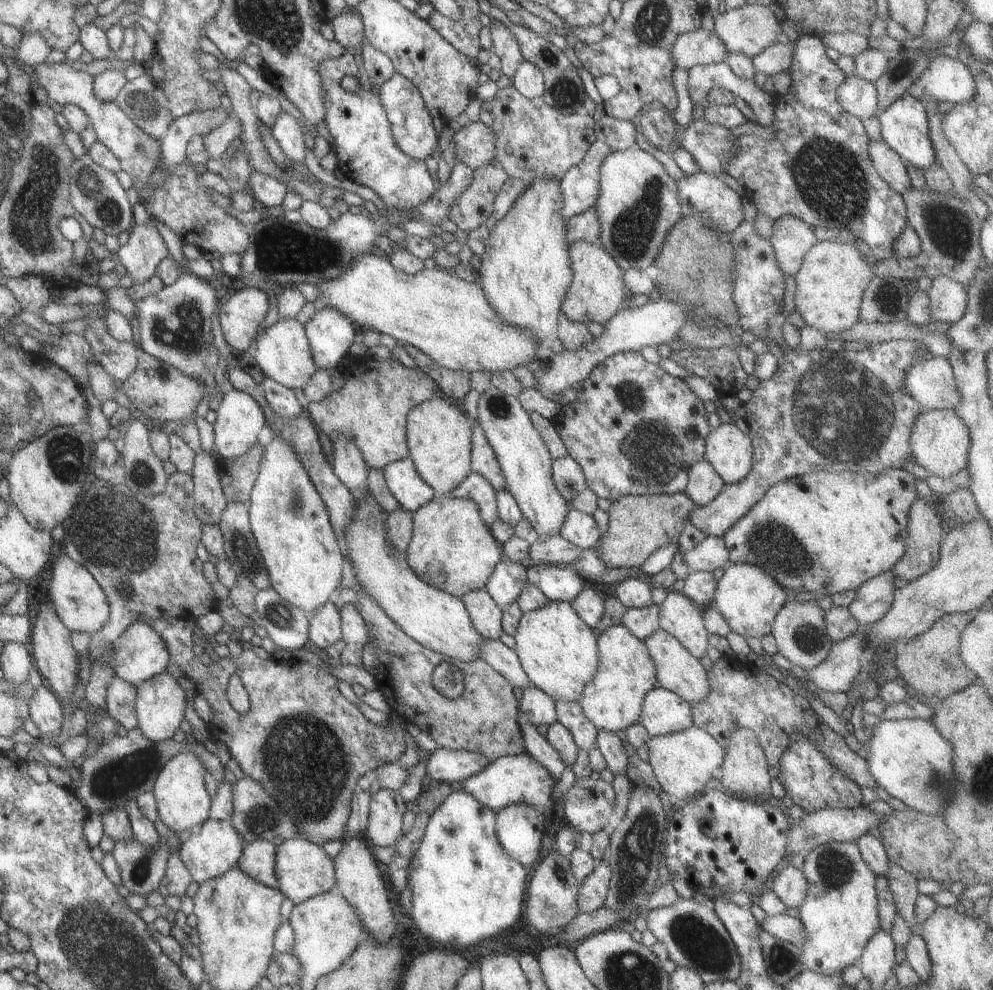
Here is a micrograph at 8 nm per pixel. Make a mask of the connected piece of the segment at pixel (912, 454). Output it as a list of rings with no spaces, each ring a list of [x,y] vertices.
[[[930,409],[918,414],[911,426],[907,446],[909,446],[909,461],[921,466],[929,476],[951,478],[965,467],[969,434],[963,422],[955,418],[951,409]]]

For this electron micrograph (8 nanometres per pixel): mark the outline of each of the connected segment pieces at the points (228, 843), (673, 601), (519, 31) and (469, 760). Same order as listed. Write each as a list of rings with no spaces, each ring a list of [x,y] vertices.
[[[207,819],[199,828],[199,832],[191,834],[187,840],[180,842],[176,850],[177,858],[189,870],[191,882],[197,882],[198,885],[201,885],[211,878],[224,874],[226,870],[235,865],[239,860],[244,844],[244,840],[229,821]]]
[[[672,589],[658,605],[659,629],[670,634],[696,659],[705,655],[710,635],[703,627],[702,614],[680,591]]]
[[[505,19],[503,23],[505,30],[511,32],[515,44],[519,44],[522,60],[531,62],[541,72],[544,92],[541,98],[544,100],[544,103],[564,115],[575,113],[577,108],[581,108],[586,94],[576,68],[567,60],[567,56],[565,56],[563,51],[547,42],[542,35],[538,35],[523,26],[512,24]]]
[[[437,747],[425,764],[425,780],[461,782],[483,770],[490,763],[488,758],[473,751],[451,750]]]

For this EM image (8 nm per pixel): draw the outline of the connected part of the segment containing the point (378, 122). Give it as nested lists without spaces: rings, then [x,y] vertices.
[[[346,51],[335,60],[321,62],[319,76],[323,86],[322,122],[331,135],[329,147],[337,155],[336,166],[342,178],[371,188],[388,208],[405,211],[431,200],[433,179],[427,173],[424,160],[413,160],[396,147],[377,92],[359,87],[357,92],[350,93],[339,86],[343,78],[359,76],[354,56]]]

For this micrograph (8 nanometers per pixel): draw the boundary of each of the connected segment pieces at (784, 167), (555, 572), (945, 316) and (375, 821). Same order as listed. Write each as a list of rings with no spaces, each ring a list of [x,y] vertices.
[[[803,35],[793,41],[793,54],[791,54],[792,62],[789,68],[789,77],[791,77],[791,84],[785,92],[785,94],[773,94],[773,119],[771,120],[771,126],[775,130],[773,138],[759,138],[759,136],[739,136],[735,138],[735,154],[727,166],[727,175],[733,177],[735,180],[740,181],[742,185],[751,192],[751,202],[756,208],[756,214],[763,214],[768,219],[775,221],[782,216],[791,216],[799,218],[799,221],[805,222],[807,226],[811,226],[814,230],[823,227],[833,230],[847,230],[853,234],[855,238],[855,244],[858,244],[863,251],[863,256],[867,263],[871,266],[877,262],[877,260],[885,260],[885,258],[891,258],[893,253],[893,240],[897,238],[897,234],[903,230],[906,221],[906,210],[902,200],[902,196],[899,196],[897,192],[893,192],[885,182],[877,175],[871,160],[869,159],[868,148],[869,138],[863,129],[863,124],[857,118],[851,118],[847,112],[841,110],[839,106],[836,91],[841,85],[841,82],[846,78],[843,72],[839,70],[834,62],[829,60],[825,55],[825,46],[818,36]]]
[[[541,565],[526,567],[526,582],[537,587],[548,601],[567,601],[583,589],[586,577],[567,566]]]
[[[937,276],[927,288],[927,308],[933,322],[954,324],[961,318],[967,306],[967,290],[957,282]]]
[[[378,789],[368,804],[367,823],[363,836],[372,845],[388,847],[402,834],[401,820],[405,802],[393,789]]]

